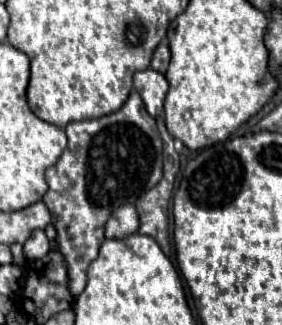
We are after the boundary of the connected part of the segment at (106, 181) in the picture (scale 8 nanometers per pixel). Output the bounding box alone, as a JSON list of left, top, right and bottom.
[43,90,163,298]

